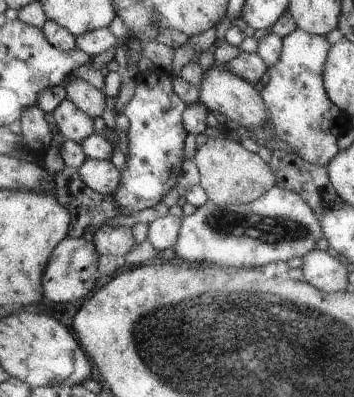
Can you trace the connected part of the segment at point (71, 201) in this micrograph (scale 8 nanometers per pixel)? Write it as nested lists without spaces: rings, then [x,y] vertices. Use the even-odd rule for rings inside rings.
[[[66,166],[64,170],[56,172],[52,175],[54,180],[54,191],[53,193],[57,196],[58,201],[68,208],[68,211],[72,213],[72,220],[70,220],[70,230],[68,230],[68,237],[70,238],[82,238],[87,227],[96,226],[98,229],[102,227],[109,220],[118,216],[132,216],[136,212],[124,212],[120,208],[120,204],[116,204],[113,195],[102,195],[101,193],[95,192],[86,186],[78,174],[76,168]]]

